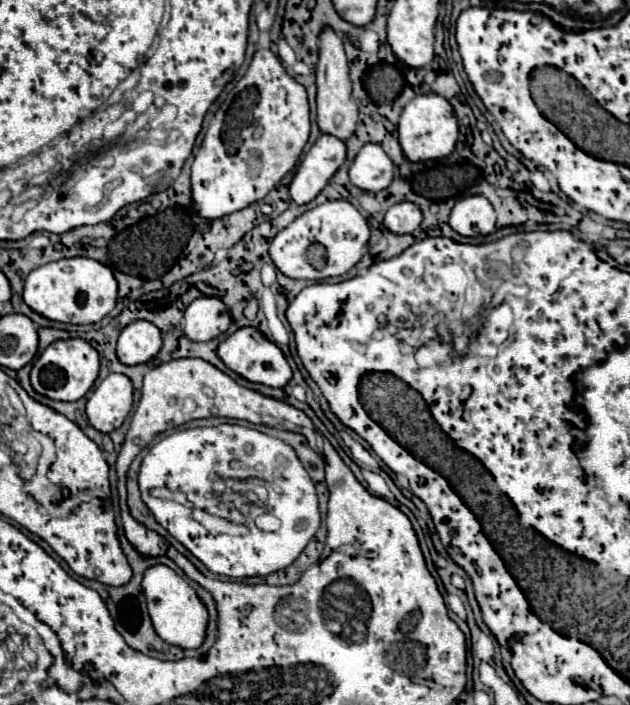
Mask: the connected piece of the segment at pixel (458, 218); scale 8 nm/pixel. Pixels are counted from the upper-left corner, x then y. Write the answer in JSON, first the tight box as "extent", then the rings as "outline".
{"extent":[448,194,496,238],"outline":[[[472,194],[454,204],[448,222],[458,234],[474,238],[494,232],[496,214],[488,198],[484,198],[482,194]]]}

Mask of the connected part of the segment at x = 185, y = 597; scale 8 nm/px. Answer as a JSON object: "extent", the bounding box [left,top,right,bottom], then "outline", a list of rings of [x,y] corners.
{"extent":[142,564,208,648],"outline":[[[156,564],[144,572],[142,588],[146,594],[149,616],[158,636],[162,636],[162,640],[170,644],[178,644],[180,648],[198,648],[198,644],[202,644],[206,634],[208,612],[206,606],[200,602],[200,598],[196,596],[194,588],[164,564]]]}

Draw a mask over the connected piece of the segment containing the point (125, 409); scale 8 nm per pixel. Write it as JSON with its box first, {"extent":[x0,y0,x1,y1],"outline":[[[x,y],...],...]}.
{"extent":[86,374,134,432],"outline":[[[108,374],[88,398],[86,416],[100,432],[112,432],[122,426],[132,408],[134,388],[128,376]]]}

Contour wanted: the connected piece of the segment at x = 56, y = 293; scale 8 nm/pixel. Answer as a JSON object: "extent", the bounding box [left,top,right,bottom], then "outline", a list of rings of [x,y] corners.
{"extent":[22,256,118,324],"outline":[[[76,256],[50,262],[32,270],[26,278],[22,296],[34,312],[50,320],[70,324],[92,324],[100,322],[116,306],[118,282],[110,266],[86,256]]]}

